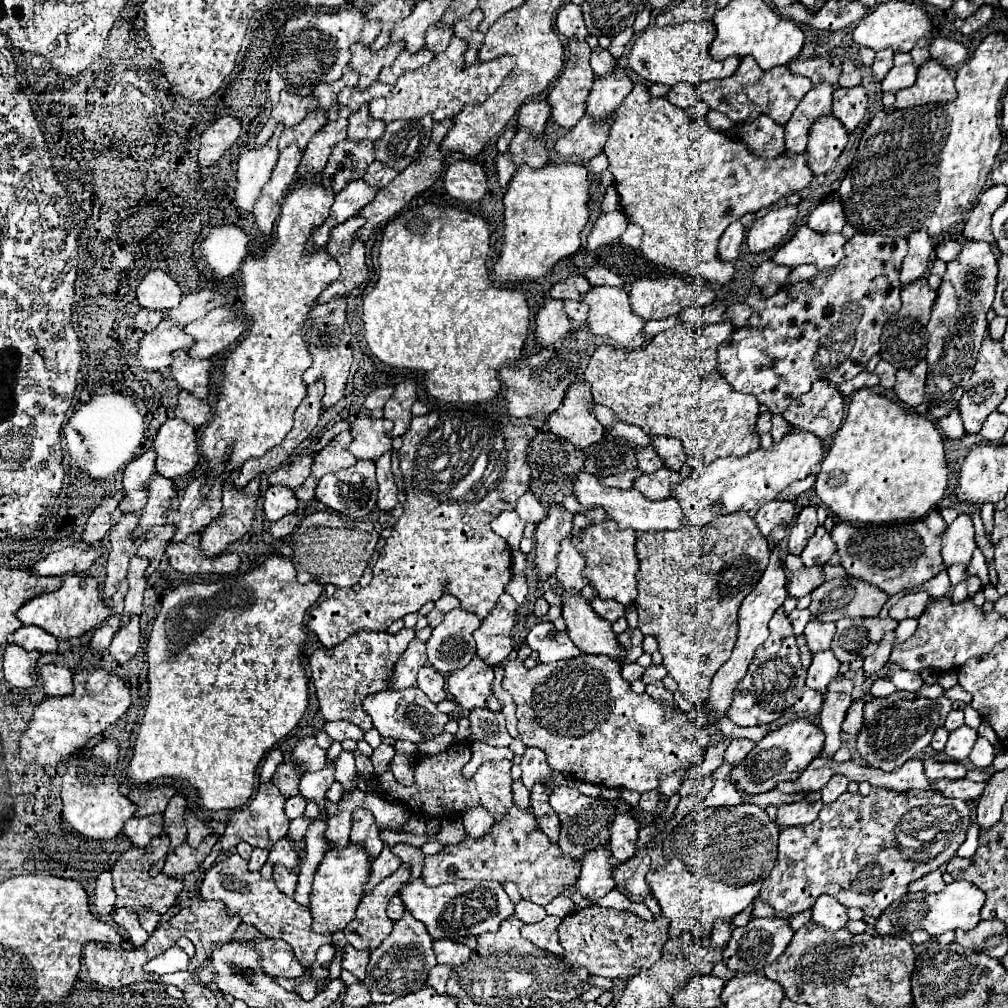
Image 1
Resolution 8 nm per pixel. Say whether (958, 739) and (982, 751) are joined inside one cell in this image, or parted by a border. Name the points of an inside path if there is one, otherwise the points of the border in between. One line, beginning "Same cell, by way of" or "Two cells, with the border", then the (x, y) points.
Two cells, with the border (967, 762), (969, 759), (969, 754), (971, 753), (971, 750), (973, 749), (973, 746), (975, 745), (978, 736)

